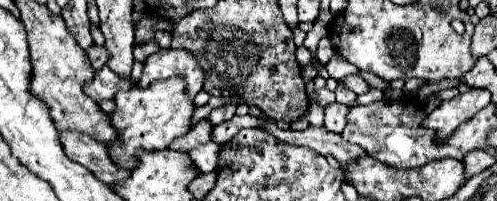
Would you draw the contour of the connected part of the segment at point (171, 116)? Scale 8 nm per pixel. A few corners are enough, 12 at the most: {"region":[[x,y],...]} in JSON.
{"region":[[182,78],[120,90],[108,114],[116,166],[190,130]]}

